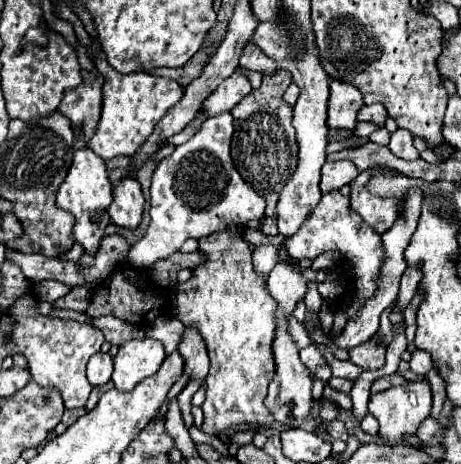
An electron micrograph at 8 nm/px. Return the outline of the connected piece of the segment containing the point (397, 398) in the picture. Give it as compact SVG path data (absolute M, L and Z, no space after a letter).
M409 381L397 387L389 387L383 393L371 395L369 413L373 413L379 421L379 435L389 441L401 441L405 433L415 433L423 419L431 413L431 385L423 381Z

